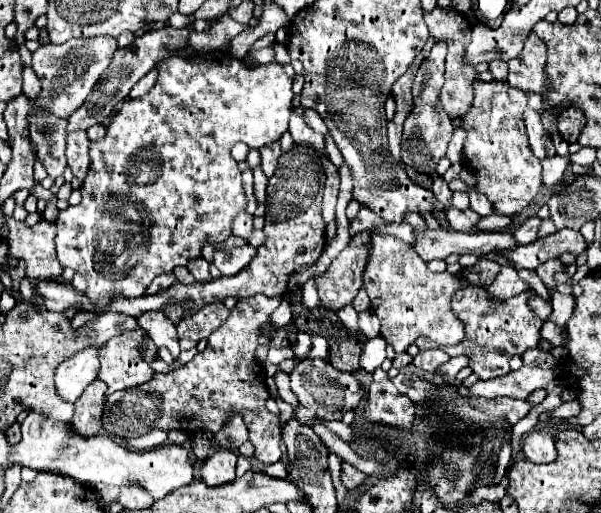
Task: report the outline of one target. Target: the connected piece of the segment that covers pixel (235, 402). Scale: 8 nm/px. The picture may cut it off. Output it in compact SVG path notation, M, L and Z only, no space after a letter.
M265 295L239 299L231 309L225 325L211 333L205 351L197 353L193 361L165 375L153 375L149 383L109 395L103 407L103 429L121 439L139 437L151 429L215 433L225 423L227 413L237 411L243 415L249 429L249 441L255 447L255 459L265 465L279 461L279 419L265 407L269 399L265 371L255 357L255 349L259 343L259 327L269 321L271 313L279 307L281 301L283 297Z

